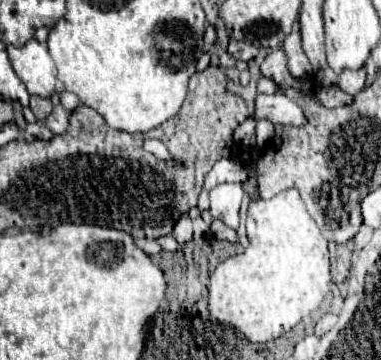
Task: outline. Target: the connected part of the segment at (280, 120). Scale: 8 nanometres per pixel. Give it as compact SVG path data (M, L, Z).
M284 93L274 95L258 95L256 99L256 119L268 119L274 125L294 125L300 127L308 119L304 119L304 113L300 111L300 105L286 97Z

